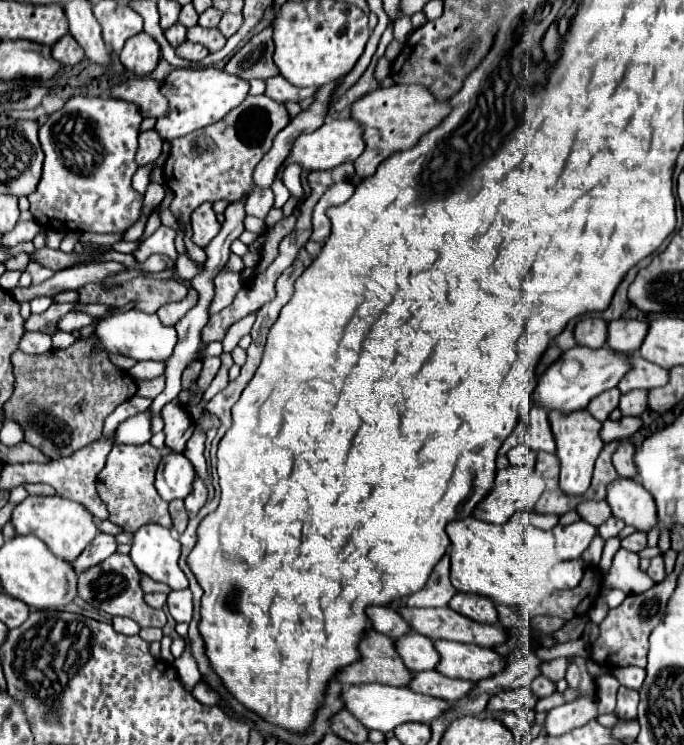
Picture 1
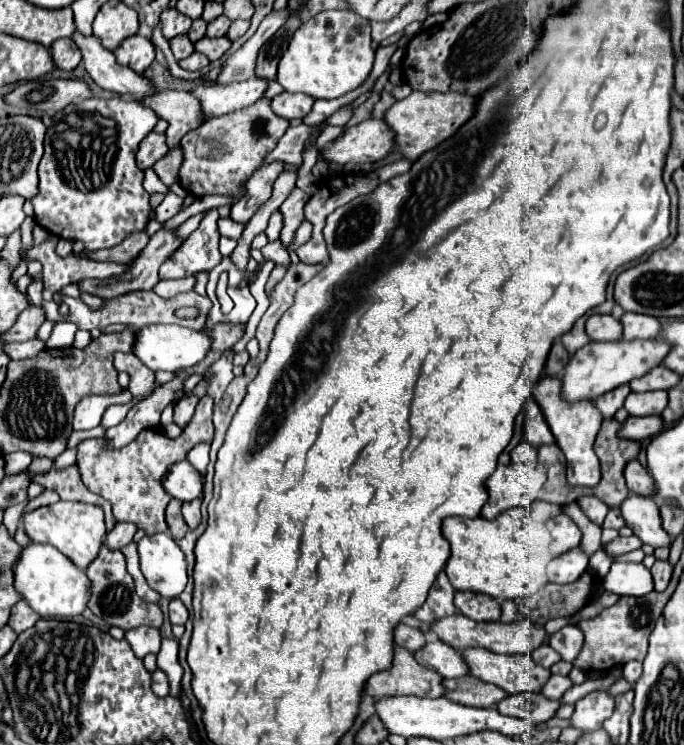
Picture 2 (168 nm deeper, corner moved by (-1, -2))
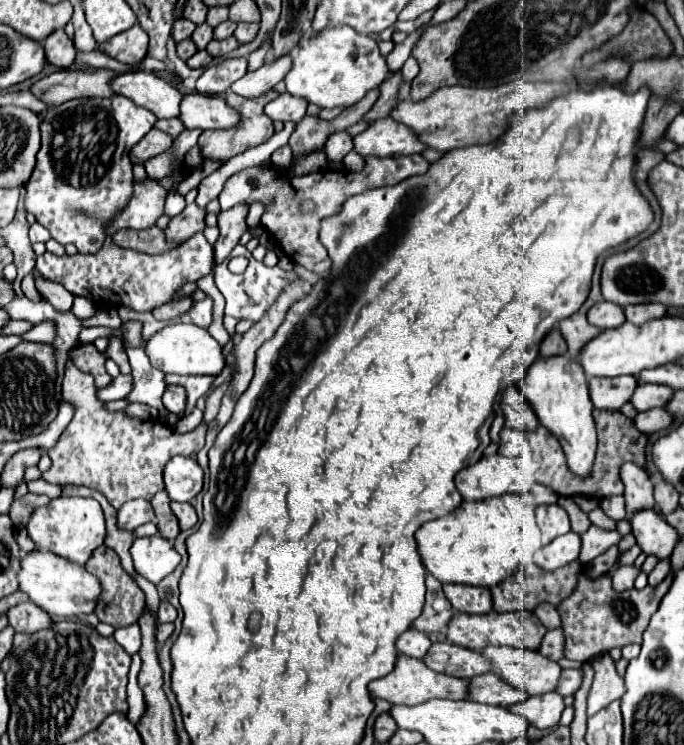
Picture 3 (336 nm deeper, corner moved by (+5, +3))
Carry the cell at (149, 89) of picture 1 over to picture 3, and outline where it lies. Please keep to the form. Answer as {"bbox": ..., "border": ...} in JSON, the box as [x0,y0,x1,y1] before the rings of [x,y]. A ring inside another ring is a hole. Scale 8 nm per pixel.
{"bbox":[178,92,238,128],"border":[[[194,92],[182,96],[178,120],[184,128],[230,128],[238,122],[238,112],[228,108],[224,96]]]}

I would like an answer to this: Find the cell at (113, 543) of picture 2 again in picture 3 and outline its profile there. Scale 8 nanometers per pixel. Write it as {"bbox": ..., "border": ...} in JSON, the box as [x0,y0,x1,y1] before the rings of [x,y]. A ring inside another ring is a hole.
{"bbox":[118,500,154,532],"border":[[[130,500],[118,510],[118,528],[122,528],[122,530],[134,532],[140,524],[144,524],[148,520],[150,522],[154,520],[154,510],[152,510],[150,502]]]}

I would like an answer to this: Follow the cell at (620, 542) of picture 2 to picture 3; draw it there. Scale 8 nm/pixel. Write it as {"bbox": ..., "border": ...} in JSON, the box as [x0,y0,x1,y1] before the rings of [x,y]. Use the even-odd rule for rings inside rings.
{"bbox":[580,526,622,564],"border":[[[590,526],[584,534],[582,534],[582,554],[580,554],[580,562],[588,564],[590,560],[594,560],[596,556],[604,554],[608,548],[616,546],[622,540],[622,534],[612,530],[602,530],[598,526]]]}

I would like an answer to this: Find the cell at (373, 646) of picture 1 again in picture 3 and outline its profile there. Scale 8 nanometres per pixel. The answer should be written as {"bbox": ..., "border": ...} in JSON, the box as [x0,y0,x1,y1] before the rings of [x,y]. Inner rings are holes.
{"bbox":[368,654,468,704],"border":[[[398,654],[394,670],[384,678],[372,680],[368,684],[368,690],[374,698],[388,700],[390,704],[420,704],[420,702],[426,702],[426,700],[432,700],[432,698],[462,700],[462,698],[466,698],[466,686],[468,686],[468,682],[462,680],[462,678],[454,678],[454,676],[434,672],[422,660],[410,658],[406,654]]]}

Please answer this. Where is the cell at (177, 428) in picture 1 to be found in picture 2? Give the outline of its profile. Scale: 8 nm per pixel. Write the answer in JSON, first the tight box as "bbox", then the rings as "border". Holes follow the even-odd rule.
{"bbox":[174,395,198,427],"border":[[[186,395],[186,397],[182,397],[182,399],[174,405],[174,423],[180,425],[180,427],[186,427],[188,421],[192,419],[192,415],[194,415],[196,403],[198,403],[198,397],[196,397],[196,395]]]}

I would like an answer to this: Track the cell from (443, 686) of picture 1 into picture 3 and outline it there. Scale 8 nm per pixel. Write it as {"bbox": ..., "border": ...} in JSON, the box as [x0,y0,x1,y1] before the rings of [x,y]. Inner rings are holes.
{"bbox":[466,674,526,706],"border":[[[480,674],[470,678],[468,682],[468,696],[466,700],[482,702],[482,704],[496,704],[496,706],[514,706],[526,698],[526,692],[506,684],[496,674]]]}

